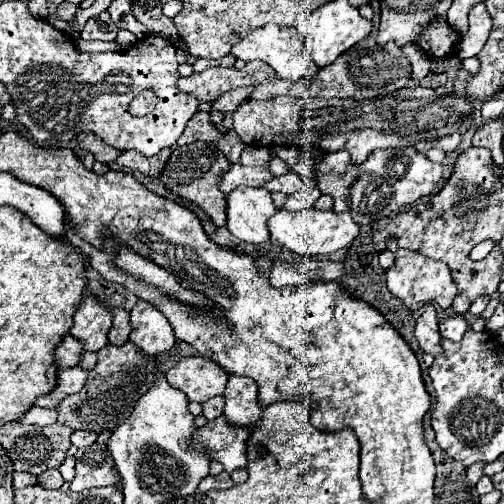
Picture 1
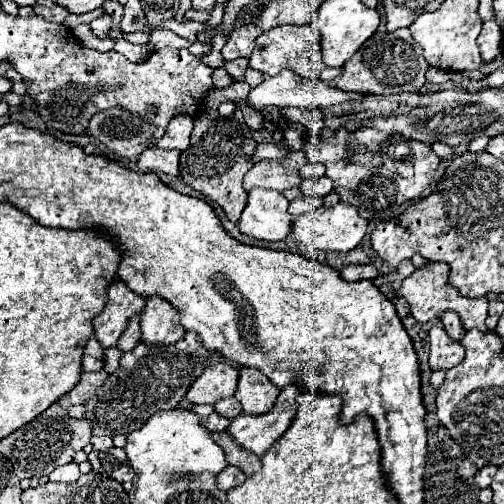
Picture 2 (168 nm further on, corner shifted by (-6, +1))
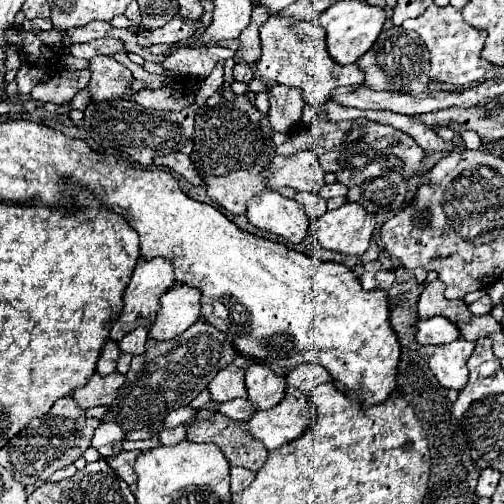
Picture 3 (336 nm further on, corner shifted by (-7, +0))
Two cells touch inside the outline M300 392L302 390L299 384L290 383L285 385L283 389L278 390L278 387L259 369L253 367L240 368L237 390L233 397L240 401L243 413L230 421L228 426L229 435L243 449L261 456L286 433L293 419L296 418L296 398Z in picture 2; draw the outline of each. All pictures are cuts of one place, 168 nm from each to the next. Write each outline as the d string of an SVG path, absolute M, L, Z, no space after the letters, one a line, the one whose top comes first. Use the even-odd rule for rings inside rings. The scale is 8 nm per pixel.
M253 367L239 369L236 397L242 405L243 412L260 415L271 411L280 390L266 377L265 373Z
M290 383L280 390L271 411L260 415L240 413L230 421L229 435L243 449L261 456L278 441L296 418L296 398L302 390L299 384Z

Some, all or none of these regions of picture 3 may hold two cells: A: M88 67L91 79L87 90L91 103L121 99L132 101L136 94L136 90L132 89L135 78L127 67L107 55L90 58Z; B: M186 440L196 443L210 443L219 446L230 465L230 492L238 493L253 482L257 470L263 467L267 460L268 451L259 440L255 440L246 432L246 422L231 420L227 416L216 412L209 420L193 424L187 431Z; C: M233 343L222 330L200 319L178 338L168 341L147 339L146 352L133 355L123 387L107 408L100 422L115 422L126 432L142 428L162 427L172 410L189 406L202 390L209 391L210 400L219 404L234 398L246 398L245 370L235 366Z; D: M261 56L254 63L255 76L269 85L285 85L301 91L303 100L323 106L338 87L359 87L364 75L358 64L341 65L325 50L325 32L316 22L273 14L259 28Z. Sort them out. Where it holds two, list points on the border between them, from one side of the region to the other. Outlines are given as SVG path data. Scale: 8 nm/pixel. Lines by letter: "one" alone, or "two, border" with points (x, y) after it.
A: one
B: two, border (230, 467), (239, 465), (247, 467), (255, 473)
C: two, border (231, 363), (223, 367), (206, 384), (206, 388)
D: one

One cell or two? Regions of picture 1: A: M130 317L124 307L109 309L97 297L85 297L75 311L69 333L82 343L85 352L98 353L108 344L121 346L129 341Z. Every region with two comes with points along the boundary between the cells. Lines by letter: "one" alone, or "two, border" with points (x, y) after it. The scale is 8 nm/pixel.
A: two, border (109, 309), (111, 313), (111, 323), (108, 330), (109, 343)

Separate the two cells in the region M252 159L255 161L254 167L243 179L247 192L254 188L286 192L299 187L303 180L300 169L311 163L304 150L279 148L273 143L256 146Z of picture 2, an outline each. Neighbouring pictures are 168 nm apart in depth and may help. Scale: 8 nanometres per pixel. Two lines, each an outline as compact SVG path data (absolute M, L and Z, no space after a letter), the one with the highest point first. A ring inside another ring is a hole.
M260 143L256 146L256 152L254 152L252 159L255 162L280 159L283 155L287 155L288 150L289 148L279 148L273 143Z
M292 149L280 159L255 162L243 179L244 190L249 192L254 188L264 188L286 192L299 187L303 180L300 169L307 163L311 161L304 150Z

